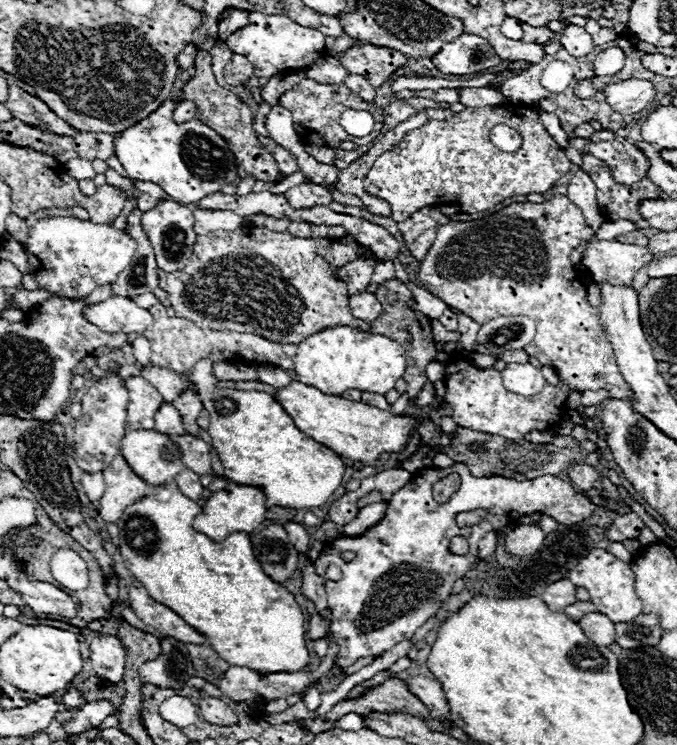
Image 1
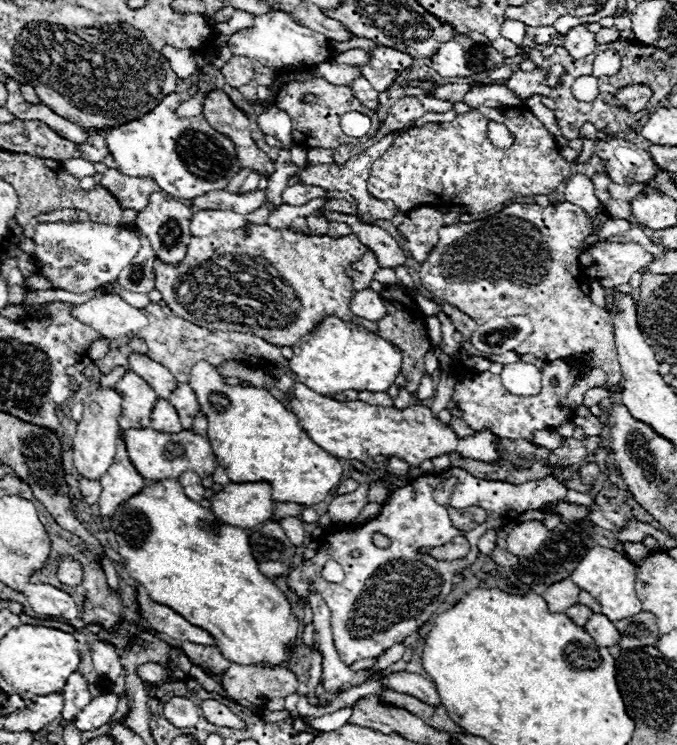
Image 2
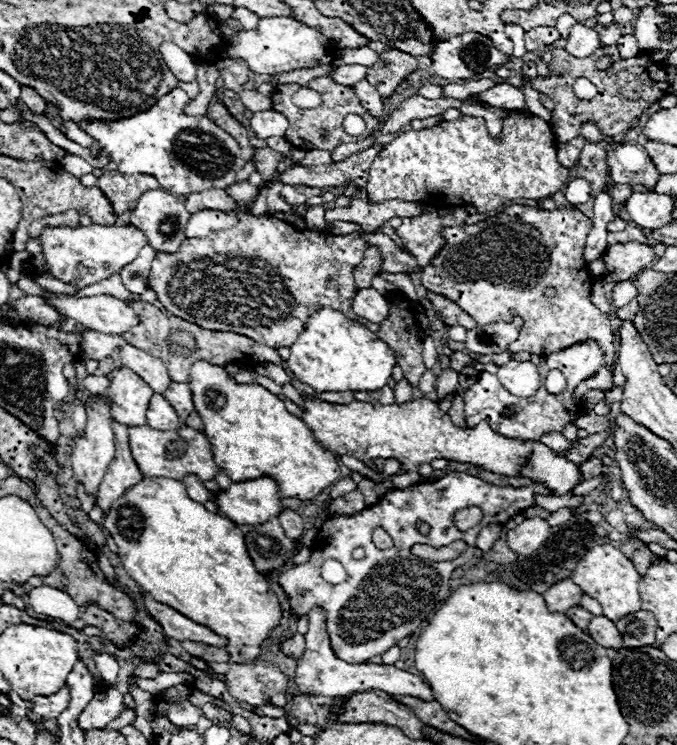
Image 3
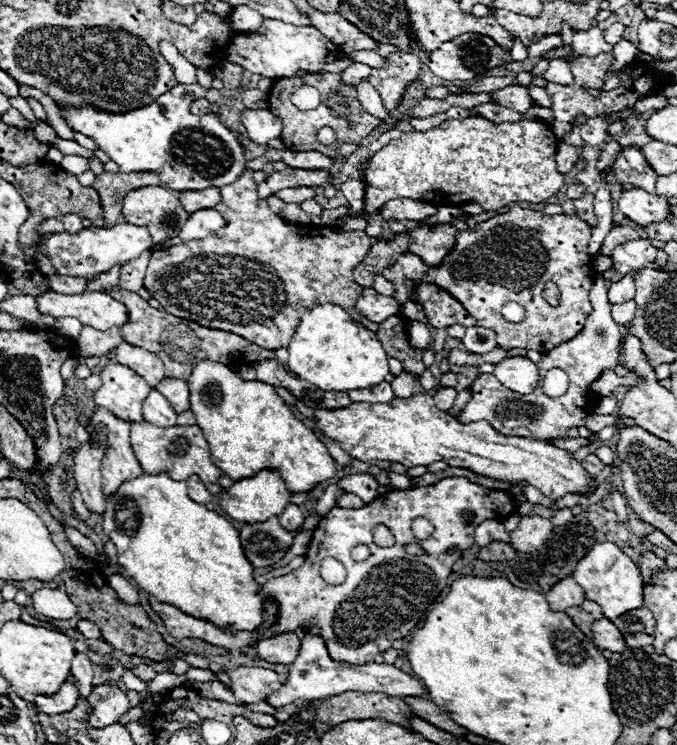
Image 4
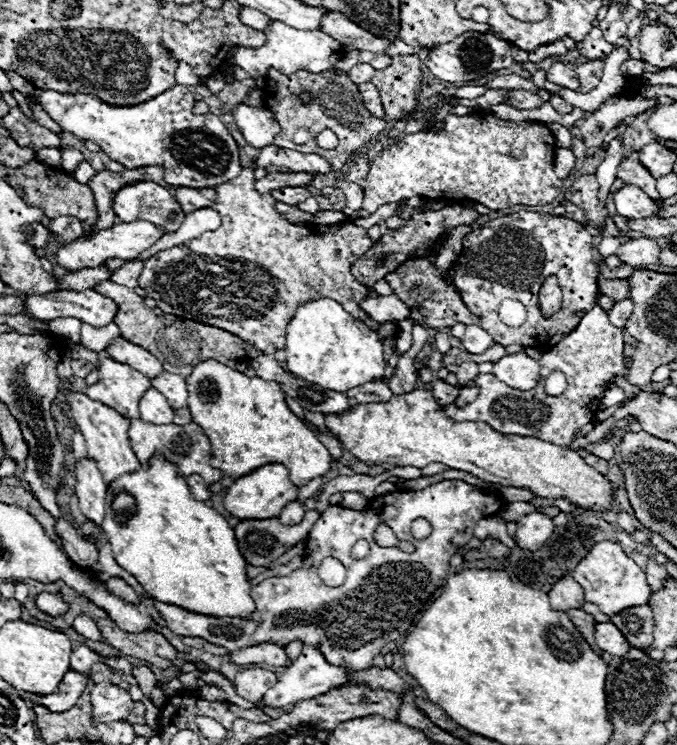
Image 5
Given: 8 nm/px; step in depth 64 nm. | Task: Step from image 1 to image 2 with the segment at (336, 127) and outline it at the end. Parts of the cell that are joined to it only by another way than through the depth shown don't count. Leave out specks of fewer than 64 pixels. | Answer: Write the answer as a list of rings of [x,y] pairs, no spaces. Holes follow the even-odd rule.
[[[312,78],[308,82],[290,82],[290,84],[284,84],[280,88],[280,92],[274,96],[274,106],[288,112],[288,116],[292,118],[292,128],[302,132],[302,136],[306,138],[314,138],[318,140],[318,148],[328,148],[328,150],[334,150],[336,146],[340,144],[358,144],[360,140],[356,138],[350,138],[342,132],[340,128],[340,118],[342,114],[346,112],[362,112],[366,114],[370,120],[372,120],[372,130],[370,132],[376,132],[380,128],[380,120],[378,120],[378,114],[372,112],[370,108],[362,106],[358,102],[358,98],[354,96],[354,92],[348,88],[348,86],[336,86],[336,84],[328,84],[326,80],[320,80],[320,78]],[[302,94],[314,94],[316,96],[316,102],[314,104],[304,104],[300,98]]]

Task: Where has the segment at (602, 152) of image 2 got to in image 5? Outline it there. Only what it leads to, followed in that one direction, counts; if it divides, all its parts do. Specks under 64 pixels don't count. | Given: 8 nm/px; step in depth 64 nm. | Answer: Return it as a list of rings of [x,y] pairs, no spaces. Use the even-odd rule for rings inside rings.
[[[632,152],[628,158],[624,158],[620,162],[620,166],[618,166],[618,178],[624,184],[636,184],[648,196],[652,196],[654,200],[660,200],[658,190],[656,190],[656,178],[650,176],[650,172],[646,172],[642,168],[642,164],[638,162],[638,154],[636,152]]]

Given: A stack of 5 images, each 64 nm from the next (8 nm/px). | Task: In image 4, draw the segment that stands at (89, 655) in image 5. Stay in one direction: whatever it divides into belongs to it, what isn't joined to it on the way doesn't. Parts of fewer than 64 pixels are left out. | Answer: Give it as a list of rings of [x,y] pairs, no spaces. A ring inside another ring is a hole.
[[[76,652],[74,660],[72,660],[72,672],[70,672],[78,686],[80,686],[80,700],[82,698],[88,698],[88,694],[92,692],[92,676],[94,676],[94,670],[92,670],[92,660],[84,654],[84,652]]]

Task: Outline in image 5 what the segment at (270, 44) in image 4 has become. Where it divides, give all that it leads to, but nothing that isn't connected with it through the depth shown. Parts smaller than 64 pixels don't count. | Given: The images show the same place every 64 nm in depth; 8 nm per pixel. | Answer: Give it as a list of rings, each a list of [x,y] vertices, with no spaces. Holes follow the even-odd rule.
[[[272,20],[266,28],[266,44],[260,48],[234,48],[232,54],[228,54],[228,62],[234,66],[240,66],[250,76],[266,76],[268,68],[276,68],[282,74],[294,74],[296,70],[308,70],[308,72],[324,72],[332,70],[334,64],[344,56],[344,46],[334,40],[332,36],[320,32],[320,30],[296,30],[280,20]]]

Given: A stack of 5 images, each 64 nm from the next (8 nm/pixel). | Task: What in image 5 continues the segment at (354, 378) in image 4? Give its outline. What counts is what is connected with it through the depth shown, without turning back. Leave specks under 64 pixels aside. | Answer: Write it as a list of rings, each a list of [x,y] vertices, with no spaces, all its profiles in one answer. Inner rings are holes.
[[[318,298],[300,304],[286,328],[286,370],[302,380],[334,392],[346,392],[384,378],[386,362],[380,336],[364,322],[352,318],[336,300]]]

